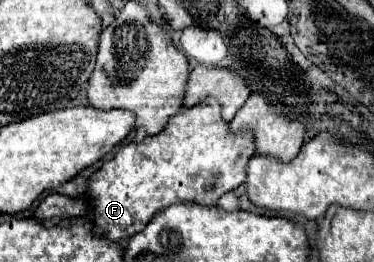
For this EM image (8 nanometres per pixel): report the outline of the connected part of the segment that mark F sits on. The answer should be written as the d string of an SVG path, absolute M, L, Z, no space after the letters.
M215 99L211 103L201 103L191 109L185 109L169 121L165 131L123 145L115 153L115 157L111 161L105 161L103 167L89 179L87 197L91 201L93 233L105 235L105 239L109 241L125 243L129 237L143 231L157 211L167 209L173 203L195 201L199 205L215 205L223 193L233 191L245 183L247 163L253 155L255 139L251 139L251 131L233 133L229 129L229 123L223 121L221 107Z

